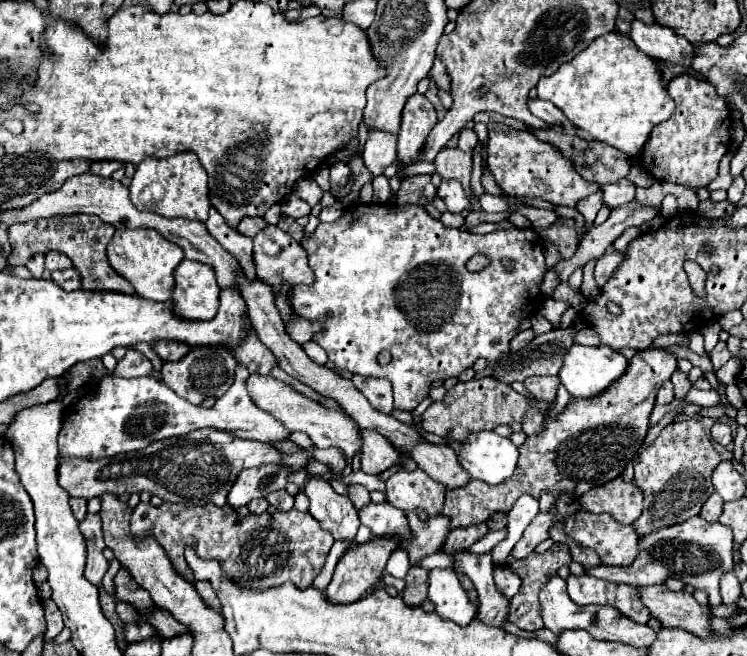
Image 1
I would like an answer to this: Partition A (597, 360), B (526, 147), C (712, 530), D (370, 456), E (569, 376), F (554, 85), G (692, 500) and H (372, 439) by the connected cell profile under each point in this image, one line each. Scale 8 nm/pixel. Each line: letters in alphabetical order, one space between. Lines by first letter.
A E
B
C
D H
F
G

